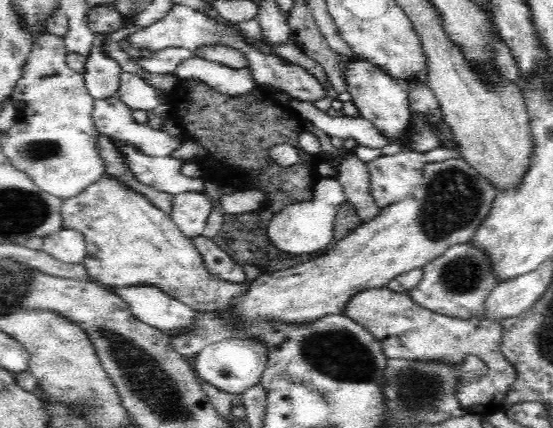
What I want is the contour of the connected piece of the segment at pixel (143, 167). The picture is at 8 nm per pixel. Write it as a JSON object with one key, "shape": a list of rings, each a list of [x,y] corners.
{"shape":[[[110,138],[109,144],[119,153],[132,177],[144,187],[172,196],[206,191],[205,179],[202,176],[190,177],[182,172],[188,158],[146,155],[142,148],[118,138]]]}

